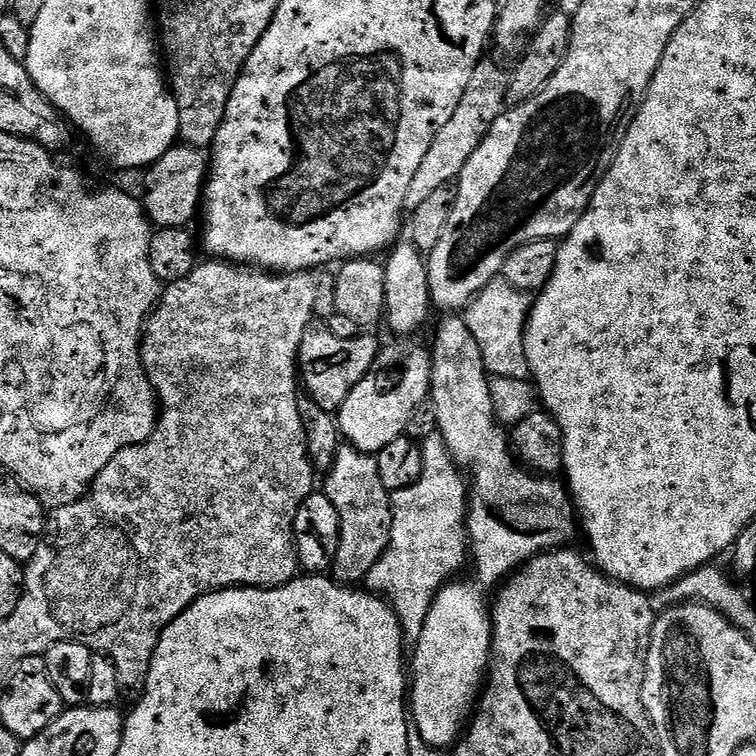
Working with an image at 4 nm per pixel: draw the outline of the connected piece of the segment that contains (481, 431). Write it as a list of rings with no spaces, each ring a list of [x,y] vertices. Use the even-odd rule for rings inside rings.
[[[448,314],[443,319],[440,329],[436,332],[436,341],[430,344],[432,353],[430,407],[436,411],[438,434],[444,439],[448,453],[470,477],[470,491],[466,496],[466,527],[470,545],[470,568],[472,564],[472,576],[476,580],[456,578],[445,584],[426,614],[422,634],[414,642],[416,653],[413,656],[411,653],[410,656],[410,720],[414,725],[415,735],[420,736],[424,744],[447,750],[461,739],[477,707],[478,697],[486,680],[492,655],[490,597],[494,589],[527,560],[532,560],[542,552],[565,547],[572,542],[568,540],[578,536],[578,517],[572,497],[561,481],[559,484],[556,478],[541,478],[533,474],[521,466],[510,451],[509,433],[496,418],[488,385],[489,372],[484,368],[482,353],[467,326],[465,317],[460,314]]]

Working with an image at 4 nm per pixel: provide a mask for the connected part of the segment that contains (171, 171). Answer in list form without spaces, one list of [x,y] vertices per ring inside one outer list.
[[[177,143],[162,158],[158,158],[143,173],[144,196],[142,203],[149,221],[156,228],[188,228],[191,220],[197,219],[202,208],[204,186],[208,183],[210,160],[201,149],[189,148],[187,144]]]

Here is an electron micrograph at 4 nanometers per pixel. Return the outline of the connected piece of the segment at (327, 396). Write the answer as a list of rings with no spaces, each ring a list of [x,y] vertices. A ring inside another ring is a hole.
[[[327,326],[316,327],[309,327],[302,338],[298,372],[307,395],[318,402],[322,410],[336,414],[346,402],[350,390],[354,390],[354,386],[358,386],[358,382],[362,382],[362,378],[374,366],[377,354],[382,351],[382,344],[368,336],[372,334],[361,334],[358,338],[338,338],[330,334]]]

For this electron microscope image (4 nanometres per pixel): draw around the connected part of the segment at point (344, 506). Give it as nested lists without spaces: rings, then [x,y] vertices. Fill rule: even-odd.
[[[351,446],[337,448],[332,467],[323,480],[324,496],[330,498],[340,519],[340,545],[338,554],[334,554],[330,576],[338,584],[356,586],[367,581],[370,570],[378,566],[388,548],[392,537],[392,497],[388,488],[382,486],[382,478],[378,478],[375,455]]]

